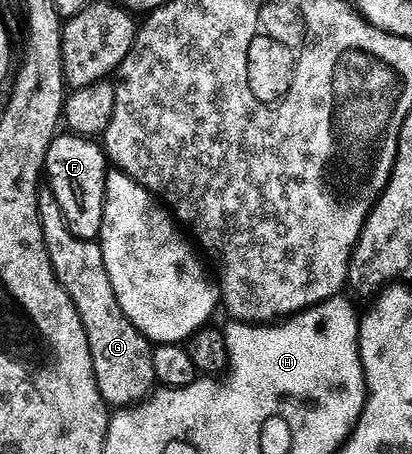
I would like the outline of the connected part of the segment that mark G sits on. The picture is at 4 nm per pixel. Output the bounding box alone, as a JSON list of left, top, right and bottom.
[43,210,159,409]

